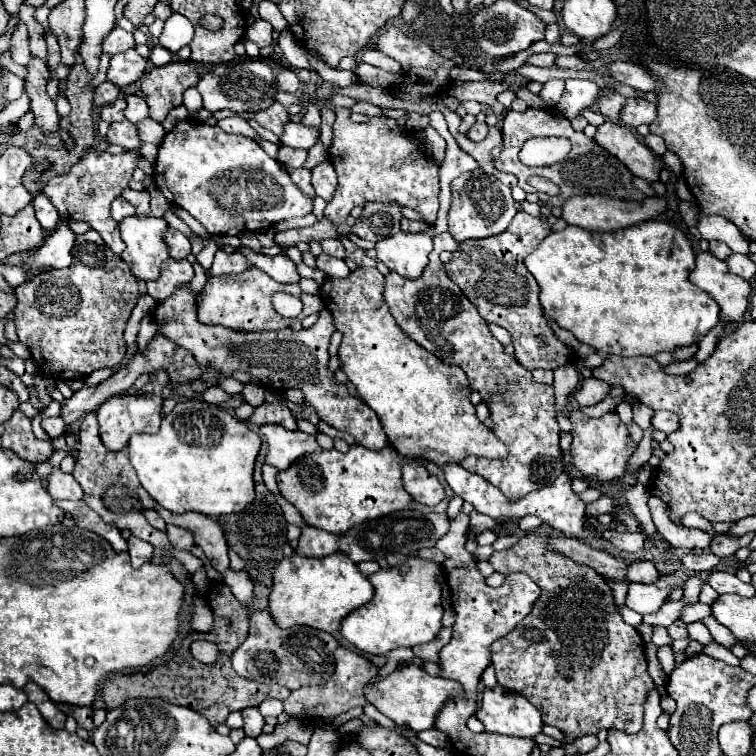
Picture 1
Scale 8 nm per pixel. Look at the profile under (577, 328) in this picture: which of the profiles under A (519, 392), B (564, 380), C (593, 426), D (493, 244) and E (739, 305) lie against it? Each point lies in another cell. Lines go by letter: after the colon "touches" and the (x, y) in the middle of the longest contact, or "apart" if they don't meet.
A: apart
B: apart
C: apart
D: touches (533, 275)
E: touches (703, 289)

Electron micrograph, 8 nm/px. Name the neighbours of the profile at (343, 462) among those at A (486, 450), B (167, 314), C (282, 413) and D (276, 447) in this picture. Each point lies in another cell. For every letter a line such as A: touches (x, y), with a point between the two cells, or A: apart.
A: touches (395, 451)
B: touches (369, 447)
C: apart
D: touches (298, 458)

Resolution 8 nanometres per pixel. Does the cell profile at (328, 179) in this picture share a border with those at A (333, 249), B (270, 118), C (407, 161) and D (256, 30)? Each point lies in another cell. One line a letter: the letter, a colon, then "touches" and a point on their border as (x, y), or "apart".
A: apart
B: apart
C: touches (336, 178)
D: apart

